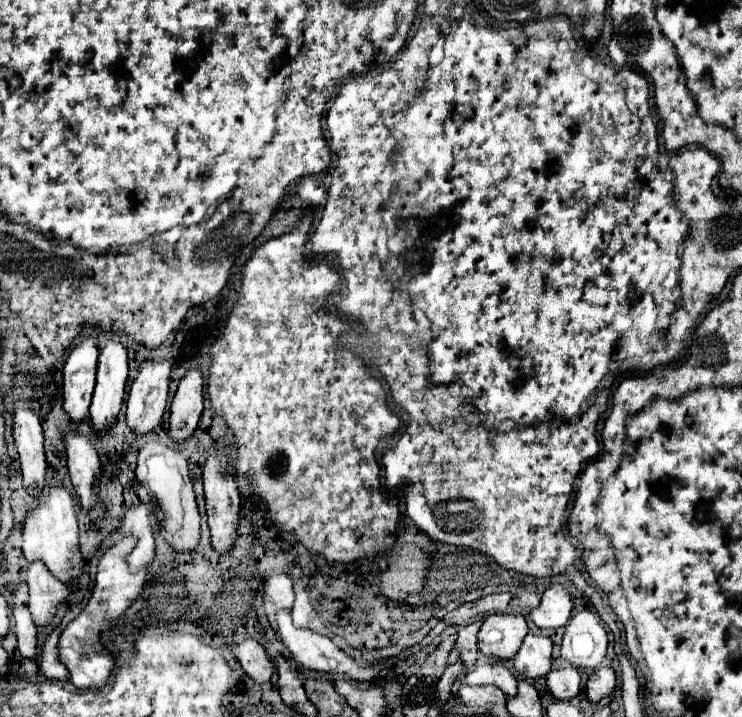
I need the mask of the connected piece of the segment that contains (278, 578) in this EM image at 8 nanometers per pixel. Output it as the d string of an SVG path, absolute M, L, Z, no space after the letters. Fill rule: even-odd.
M273 573L267 583L265 583L265 595L263 595L263 605L265 613L271 621L271 627L275 629L275 609L285 607L291 609L293 605L293 581L287 573Z

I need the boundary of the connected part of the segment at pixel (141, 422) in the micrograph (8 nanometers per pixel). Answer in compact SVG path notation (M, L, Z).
M145 359L137 367L137 377L131 383L129 397L127 397L127 425L137 433L145 435L147 431L155 429L161 423L161 417L167 407L167 391L169 391L169 375L171 375L171 363L163 359Z

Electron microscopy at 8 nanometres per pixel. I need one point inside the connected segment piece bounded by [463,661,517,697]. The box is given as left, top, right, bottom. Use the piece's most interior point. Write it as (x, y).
(495, 673)

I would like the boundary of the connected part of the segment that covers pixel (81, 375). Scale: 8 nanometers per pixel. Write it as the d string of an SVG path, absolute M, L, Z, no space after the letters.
M81 337L81 343L71 349L63 365L63 409L75 423L85 419L89 413L97 353L95 337Z

